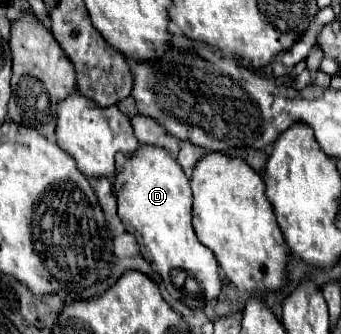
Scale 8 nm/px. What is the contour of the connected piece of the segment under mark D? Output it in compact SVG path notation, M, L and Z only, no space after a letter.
M139 145L139 149L131 155L117 155L115 157L115 177L113 177L113 189L117 195L119 205L119 217L129 233L137 237L137 243L141 247L141 253L147 261L151 261L157 271L163 277L163 283L171 297L183 301L189 307L203 307L207 301L217 299L221 293L221 277L219 277L219 265L215 261L215 255L201 245L197 239L193 225L191 225L191 187L189 179L183 173L181 165L173 155L159 147L159 145Z

